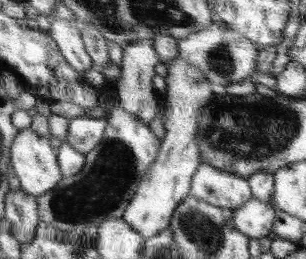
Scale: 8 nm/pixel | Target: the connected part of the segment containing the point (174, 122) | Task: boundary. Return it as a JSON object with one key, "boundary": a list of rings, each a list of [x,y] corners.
{"boundary":[[[179,53],[165,63],[167,87],[162,94],[164,97],[164,138],[161,139],[153,164],[146,169],[122,216],[122,220],[145,239],[156,236],[168,227],[174,209],[183,201],[183,198],[190,195],[192,177],[201,163],[201,150],[197,139],[198,117],[200,117],[200,111],[208,105],[208,101],[215,94],[200,70],[184,62]]]}

